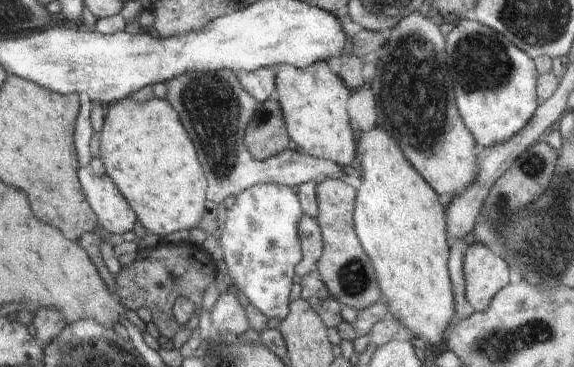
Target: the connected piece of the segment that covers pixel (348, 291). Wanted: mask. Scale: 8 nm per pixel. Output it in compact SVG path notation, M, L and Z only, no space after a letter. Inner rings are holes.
M340 179L318 182L315 188L318 204L317 222L323 236L324 258L315 266L326 288L337 302L361 311L383 300L375 267L364 251L354 230L354 207L358 191Z

